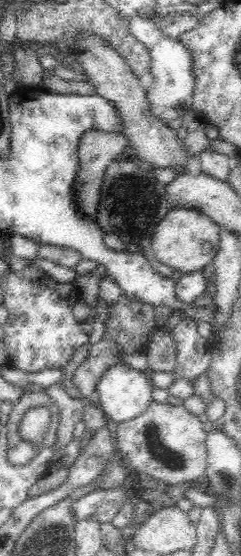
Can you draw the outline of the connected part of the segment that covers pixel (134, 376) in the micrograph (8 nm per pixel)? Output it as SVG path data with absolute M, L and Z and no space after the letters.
M123 361L103 375L95 391L99 407L117 425L137 419L153 403L153 385L143 371Z

